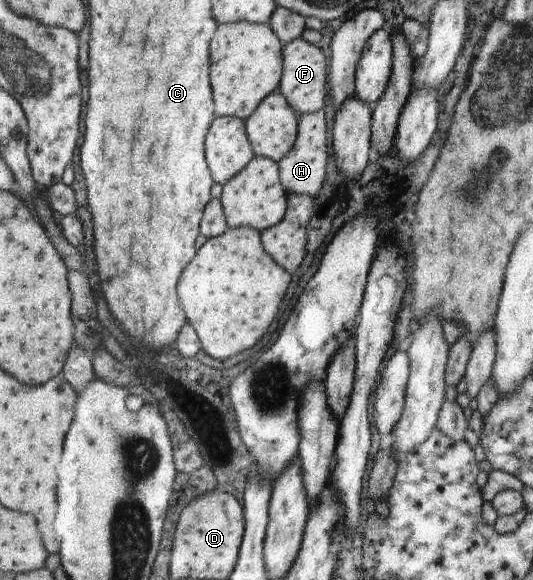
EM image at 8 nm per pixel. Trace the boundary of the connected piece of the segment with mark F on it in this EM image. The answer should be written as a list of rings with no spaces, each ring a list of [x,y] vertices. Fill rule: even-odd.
[[[296,39],[284,47],[284,74],[280,83],[280,93],[288,95],[288,102],[300,114],[312,114],[326,105],[326,61],[322,51],[306,40]]]

